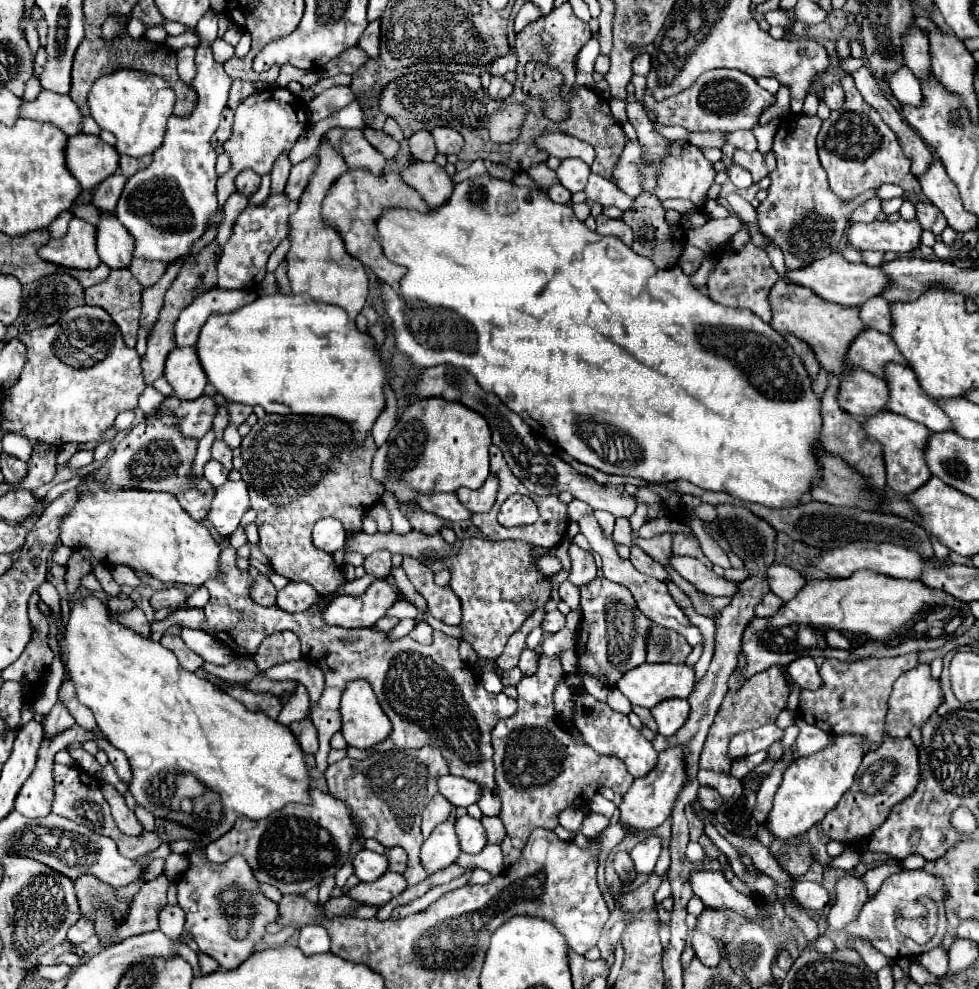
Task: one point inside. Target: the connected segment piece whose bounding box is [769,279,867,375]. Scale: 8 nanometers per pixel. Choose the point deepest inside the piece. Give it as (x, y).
(829, 328)

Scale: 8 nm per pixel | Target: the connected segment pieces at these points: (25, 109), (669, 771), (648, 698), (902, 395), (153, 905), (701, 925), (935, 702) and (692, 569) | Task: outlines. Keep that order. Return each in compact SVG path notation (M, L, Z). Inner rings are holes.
M41 91L39 97L31 103L23 101L21 107L21 117L37 119L37 121L49 121L63 129L67 135L79 135L81 133L81 121L83 115L73 103L69 95L59 95L53 91Z
M683 747L677 749L667 749L659 755L659 763L657 767L641 779L635 779L631 789L623 795L623 801L619 805L621 817L619 821L631 831L631 833L641 833L641 831L651 831L655 827L659 827L669 815L671 815L671 807L677 799L677 795L681 793L687 775L685 775L685 761L683 761Z
M643 663L623 675L617 683L617 689L631 701L631 705L651 709L665 699L687 699L693 691L695 669L685 663L673 665L649 665Z
M889 363L885 367L887 385L891 391L889 409L897 415L903 415L911 421L923 423L927 429L935 433L953 431L953 423L937 405L937 399L929 397L913 373L911 367Z
M165 875L145 883L133 897L131 911L125 923L117 929L117 937L127 939L131 935L141 935L159 929L159 911L167 905L167 887L169 879Z
M705 909L697 917L697 927L691 937L691 945L697 953L697 957L707 965L715 967L721 961L721 945L723 941L723 931L727 927L729 917L721 911L715 909Z
M917 665L915 669L903 673L897 679L893 693L891 693L891 699L889 699L889 711L887 711L887 717L885 717L887 735L903 739L903 737L909 737L913 727L921 729L921 725L925 725L925 721L931 717L931 713L935 713L937 707L943 703L941 697L943 697L941 685L939 685L939 681L931 679L929 665Z
M671 555L669 561L667 561L667 567L675 569L685 581L695 585L695 589L699 589L705 595L713 595L713 597L729 595L731 597L731 595L735 595L739 591L737 583L715 575L711 569L707 569L701 561L693 559L693 557Z

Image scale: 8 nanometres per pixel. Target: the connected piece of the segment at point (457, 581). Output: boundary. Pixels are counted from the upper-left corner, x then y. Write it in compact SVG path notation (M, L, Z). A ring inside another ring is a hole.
M409 531L405 535L391 533L357 533L347 541L345 551L359 551L363 555L371 555L379 549L387 549L389 553L399 553L413 557L429 569L451 571L449 587L461 601L463 621L461 621L461 639L467 641L479 657L497 659L503 653L507 639L519 631L523 621L533 615L535 609L547 605L551 599L553 575L543 575L537 567L537 557L533 553L533 545L525 541L489 541L479 537L467 537L461 541L461 547L453 551L449 543L443 541L439 533L427 535L423 531Z

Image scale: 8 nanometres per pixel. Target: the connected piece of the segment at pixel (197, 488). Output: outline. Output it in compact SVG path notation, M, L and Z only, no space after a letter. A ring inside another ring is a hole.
M153 413L149 419L143 419L135 425L121 441L115 445L113 455L91 473L93 481L103 485L105 489L149 489L149 491L165 491L173 493L181 507L197 521L207 517L215 487L209 485L203 477L193 477L191 465L197 455L197 441L189 441L189 437L181 437L177 433L177 425L173 425L173 417L169 413Z

